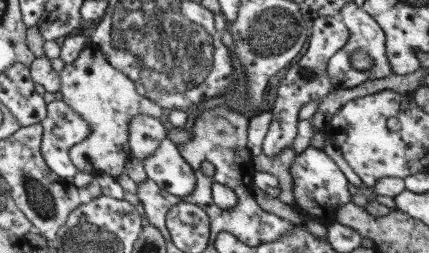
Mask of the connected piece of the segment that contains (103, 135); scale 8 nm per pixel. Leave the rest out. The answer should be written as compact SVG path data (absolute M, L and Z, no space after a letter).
M93 44L83 48L73 63L65 65L60 81L62 100L79 112L92 129L86 139L70 149L71 161L78 171L95 175L107 173L118 180L125 172L127 159L132 157L129 145L130 121L140 113L161 119L163 108L140 94L135 83L111 66L103 52Z

